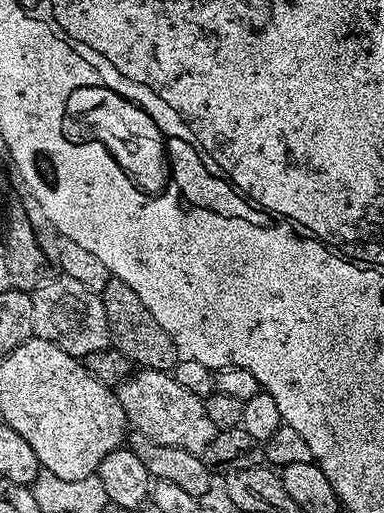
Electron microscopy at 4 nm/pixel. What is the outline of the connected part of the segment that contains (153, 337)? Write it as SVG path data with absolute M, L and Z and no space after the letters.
M110 277L107 287L101 293L103 311L107 311L107 327L112 348L123 351L134 366L142 369L157 369L160 373L169 373L179 360L177 344L155 323L155 315L139 303L139 295L127 287L118 277Z

